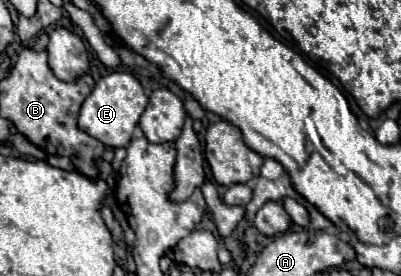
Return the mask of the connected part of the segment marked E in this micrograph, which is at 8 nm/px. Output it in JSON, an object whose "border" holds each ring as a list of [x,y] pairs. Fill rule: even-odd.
{"border":[[[111,72],[95,84],[93,92],[83,102],[79,114],[79,128],[89,136],[101,140],[105,146],[123,148],[129,144],[145,106],[147,106],[147,96],[139,80],[131,72]]]}

